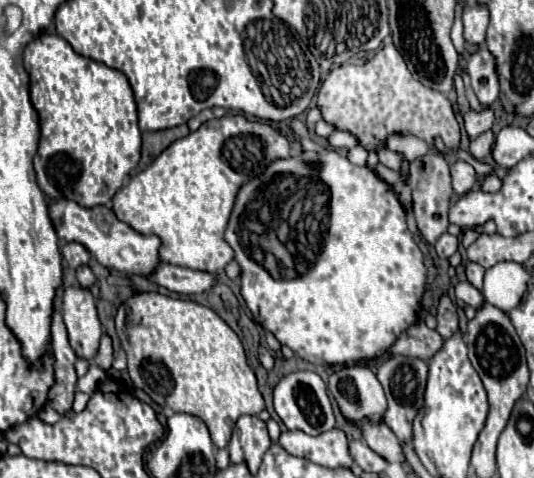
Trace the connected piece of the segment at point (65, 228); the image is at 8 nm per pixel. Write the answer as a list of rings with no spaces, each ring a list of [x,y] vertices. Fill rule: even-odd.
[[[60,197],[56,201],[48,199],[48,211],[50,211],[50,219],[56,227],[58,239],[62,243],[76,241],[76,243],[84,245],[88,249],[88,253],[94,255],[98,259],[98,263],[104,267],[118,269],[118,271],[134,271],[138,275],[144,275],[144,273],[154,271],[154,267],[160,263],[158,261],[160,239],[156,235],[144,237],[144,235],[136,233],[126,223],[118,221],[110,207],[100,205],[100,209],[98,207],[88,209],[88,207],[80,207],[76,201]],[[98,213],[100,213],[100,227],[98,227]]]

